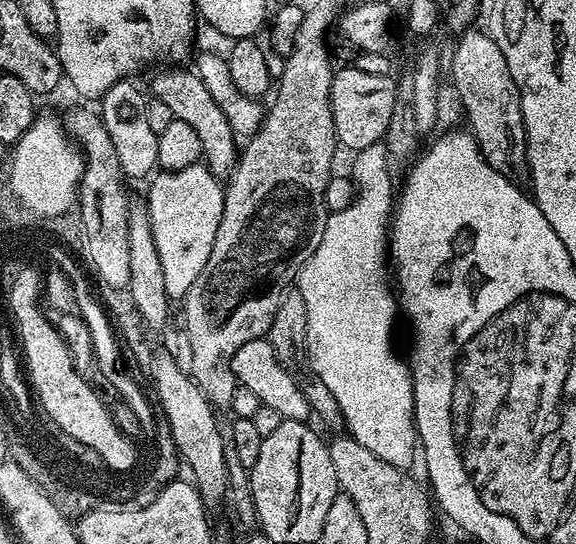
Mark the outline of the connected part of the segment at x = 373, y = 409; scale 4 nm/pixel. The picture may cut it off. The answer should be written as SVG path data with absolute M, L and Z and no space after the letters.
M383 142L374 146L366 146L362 151L355 153L356 161L352 164L352 172L350 171L350 179L354 185L354 195L351 203L346 206L346 210L338 210L331 213L326 222L326 230L322 230L322 242L318 242L318 250L314 250L314 254L306 262L306 266L302 266L298 277L298 287L302 298L306 298L306 357L312 363L312 372L315 379L322 386L326 386L326 390L330 390L330 394L334 398L334 402L338 402L340 413L344 416L344 428L347 435L353 436L358 442L362 442L362 446L366 446L366 450L370 450L373 454L378 454L378 458L382 458L382 462L390 462L390 466L395 468L411 469L411 464L418 460L418 437L416 435L416 411L414 410L414 394L412 393L412 373L409 365L404 364L398 357L392 353L392 323L396 320L396 312L398 316L398 300L394 295L393 289L390 287L390 217L394 211L394 188L392 192L392 176L388 173L388 155L390 149Z

